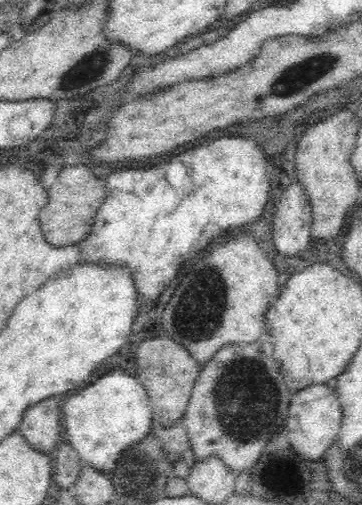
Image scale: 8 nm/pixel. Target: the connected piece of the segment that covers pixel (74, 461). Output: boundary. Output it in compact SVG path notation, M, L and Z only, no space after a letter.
M61 439L55 445L55 454L51 457L50 464L53 483L71 489L72 483L81 471L83 461L75 448L65 439Z

